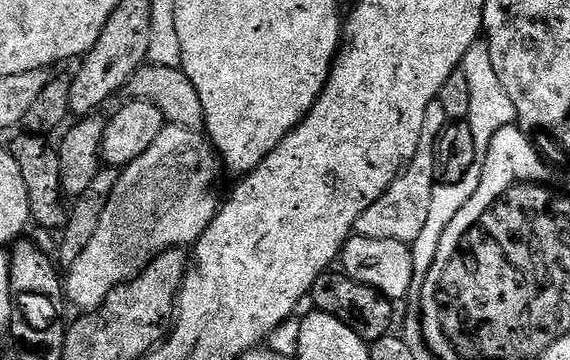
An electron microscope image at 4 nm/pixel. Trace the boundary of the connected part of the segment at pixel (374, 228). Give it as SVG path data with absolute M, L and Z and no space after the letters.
M440 100L431 102L423 119L423 131L419 139L417 154L408 166L401 170L385 194L357 220L356 236L367 239L399 239L406 243L412 243L419 238L419 233L423 230L423 223L427 220L427 211L430 210L431 193L435 184L433 180L433 148L446 124L447 118Z

